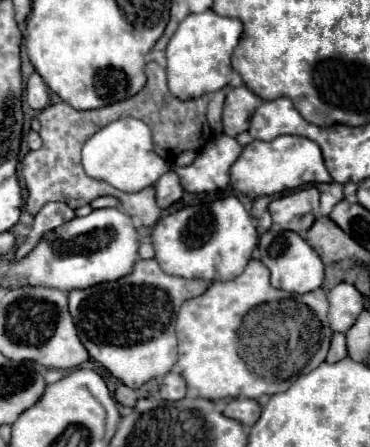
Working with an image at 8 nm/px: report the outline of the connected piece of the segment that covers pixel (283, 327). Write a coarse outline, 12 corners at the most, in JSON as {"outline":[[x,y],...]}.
{"outline":[[252,259],[178,313],[204,399],[280,393],[328,353],[324,289]]}

